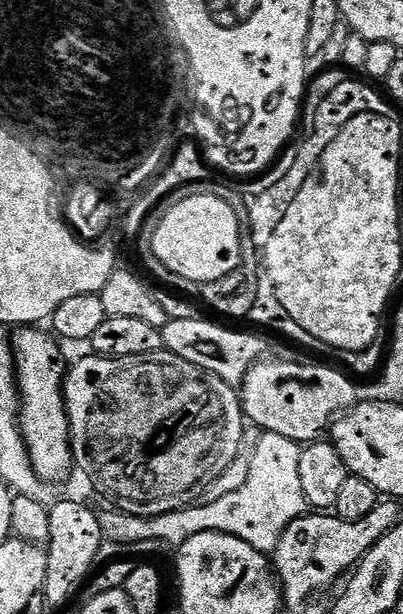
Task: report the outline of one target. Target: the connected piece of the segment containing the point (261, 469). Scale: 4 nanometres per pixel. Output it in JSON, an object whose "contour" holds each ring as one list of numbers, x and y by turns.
{"contour":[[262,432,258,436,255,451,248,458,249,474,246,475,245,482,238,489,233,489,230,493,215,498,214,501,207,502,208,500,206,500,204,503,194,503,187,509,176,509,173,513,164,513,158,517,136,517,121,509,98,508,96,515,99,519,102,538,108,544,110,541,113,545,141,545,144,541,166,541,170,547,176,547,182,545,191,535,226,533,251,543,251,547,255,547,255,551,266,555,272,554,273,550,277,548,283,531,287,531,289,524,295,519,306,516,307,513,303,487,299,480,299,455,301,451,302,446,296,441,283,439,283,435]]}

